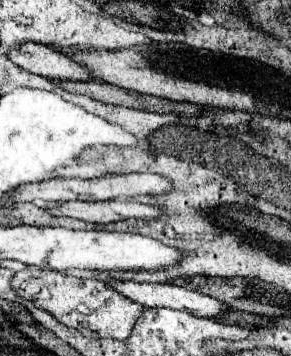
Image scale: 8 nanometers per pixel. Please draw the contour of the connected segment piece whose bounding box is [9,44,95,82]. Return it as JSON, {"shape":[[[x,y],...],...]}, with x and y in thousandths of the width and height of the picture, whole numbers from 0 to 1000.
{"shape":[[[79,124],[72,135],[31,146],[31,163],[72,191],[162,213],[175,225],[251,225],[251,230],[306,230],[326,225],[313,197],[258,169],[237,169],[230,152],[189,146],[182,135],[155,135],[148,124]]]}

